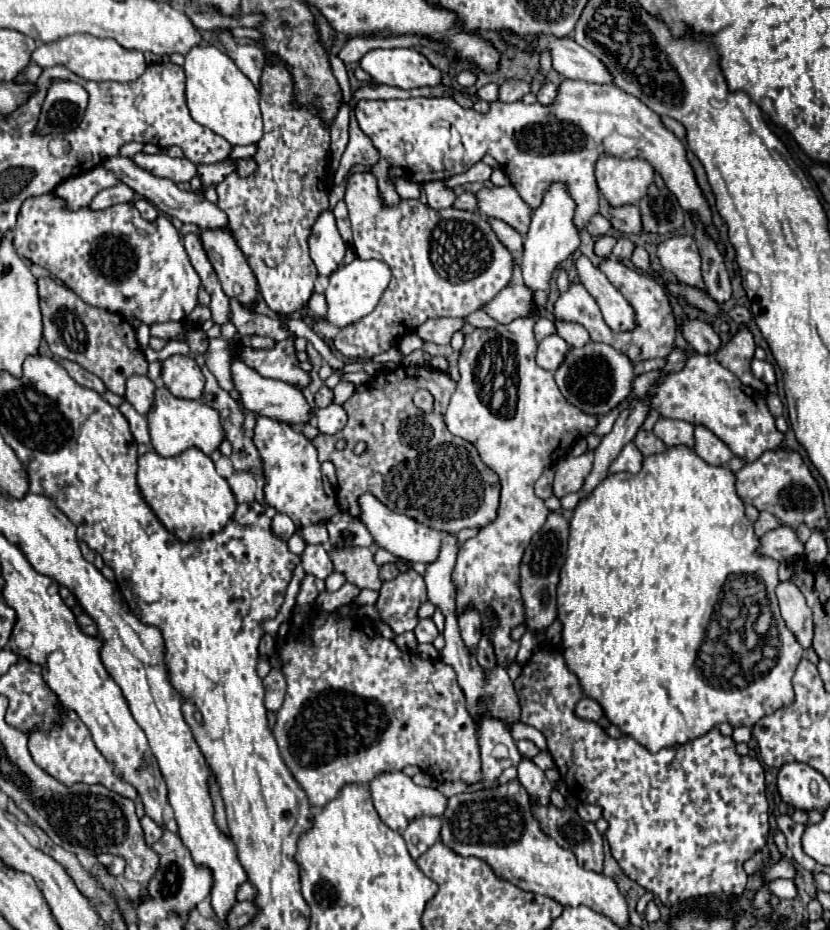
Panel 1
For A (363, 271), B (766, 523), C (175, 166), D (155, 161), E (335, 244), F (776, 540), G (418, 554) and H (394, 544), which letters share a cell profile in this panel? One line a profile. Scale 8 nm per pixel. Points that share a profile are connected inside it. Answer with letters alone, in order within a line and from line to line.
A
B
C D
E
F
G H

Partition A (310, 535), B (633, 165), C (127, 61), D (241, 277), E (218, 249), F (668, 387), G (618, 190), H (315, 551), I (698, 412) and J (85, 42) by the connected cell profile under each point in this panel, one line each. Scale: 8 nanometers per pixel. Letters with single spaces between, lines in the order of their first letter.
A
B G
C J
D E
F I
H

